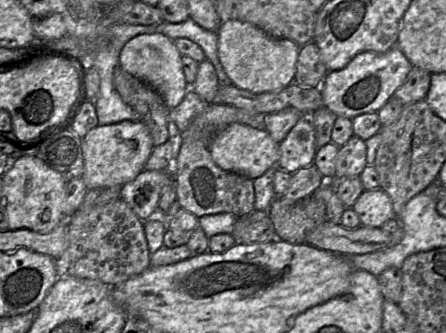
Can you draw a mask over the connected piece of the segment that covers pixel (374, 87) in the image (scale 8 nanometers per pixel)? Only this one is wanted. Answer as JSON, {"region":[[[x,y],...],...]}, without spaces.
{"region":[[[398,46],[386,52],[357,54],[343,69],[328,71],[321,84],[323,106],[338,117],[353,119],[360,114],[378,112],[404,83],[413,65]]]}

